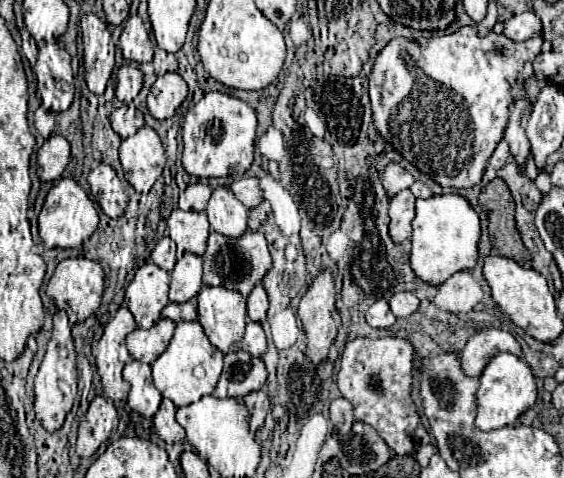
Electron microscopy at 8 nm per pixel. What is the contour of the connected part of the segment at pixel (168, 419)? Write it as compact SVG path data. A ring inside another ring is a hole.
M168 398L162 400L160 410L154 416L154 428L164 442L182 442L186 436L184 428L176 422L176 406Z

